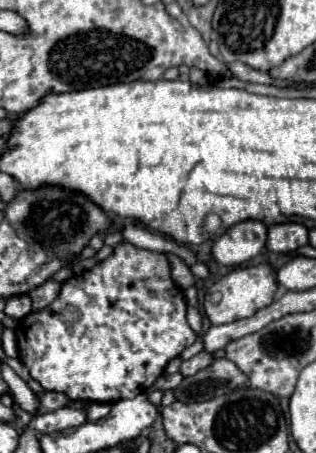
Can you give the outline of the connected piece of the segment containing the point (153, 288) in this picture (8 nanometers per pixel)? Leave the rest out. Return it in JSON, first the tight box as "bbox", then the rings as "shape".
{"bbox":[17,241,197,403],"shape":[[[121,241],[113,247],[111,257],[69,277],[49,307],[17,321],[19,359],[23,363],[27,359],[29,375],[45,391],[63,391],[73,401],[115,403],[119,399],[133,399],[137,393],[145,393],[161,377],[167,363],[197,339],[185,315],[185,293],[171,277],[169,257]]]}

